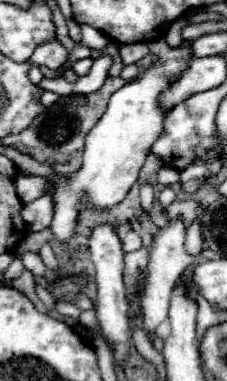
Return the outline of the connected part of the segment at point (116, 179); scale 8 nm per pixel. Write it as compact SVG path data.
M163 38L149 42L149 48L157 56L157 62L151 68L147 68L141 78L125 84L109 98L105 114L85 138L81 168L73 176L57 174L57 190L53 194L55 216L49 228L59 244L69 244L69 240L75 234L77 218L81 212L113 208L127 196L129 188L137 180L137 174L147 154L151 152L153 142L163 134L165 110L159 108L157 96L165 88L169 88L169 84L175 82L181 76L181 72L189 66L191 50L171 48Z

